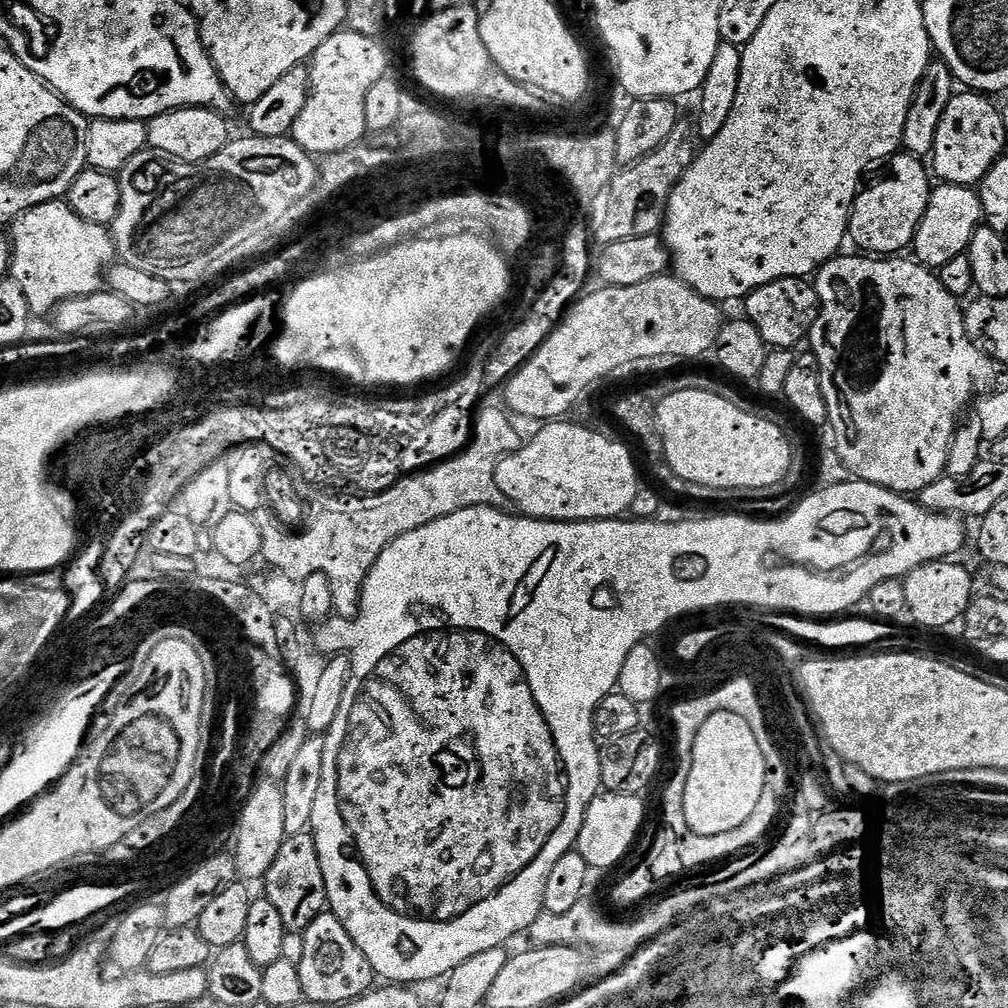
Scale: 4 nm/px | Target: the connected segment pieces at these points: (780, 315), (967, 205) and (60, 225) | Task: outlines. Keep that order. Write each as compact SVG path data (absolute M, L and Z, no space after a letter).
M807 279L775 280L766 286L756 288L743 301L743 315L762 334L769 349L795 349L799 340L803 341L812 331L816 315L820 312L820 299L815 287Z
M937 183L932 189L926 214L922 214L916 239L910 245L911 251L916 251L915 259L926 268L939 270L946 266L946 262L950 262L950 258L965 255L970 246L970 238L974 238L974 230L981 227L983 219L980 193L975 187L966 184Z
M63 199L51 200L22 213L10 228L11 279L22 286L29 313L47 317L62 300L101 291L106 273L117 259L111 231L103 224L78 218Z

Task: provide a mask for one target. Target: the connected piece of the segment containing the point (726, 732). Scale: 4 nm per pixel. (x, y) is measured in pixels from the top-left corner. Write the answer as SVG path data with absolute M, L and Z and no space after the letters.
M729 712L710 714L702 730L698 730L684 791L684 817L689 833L709 836L738 830L738 826L754 814L754 806L758 806L766 791L766 768L758 738L754 738L754 730L746 726L746 718Z

